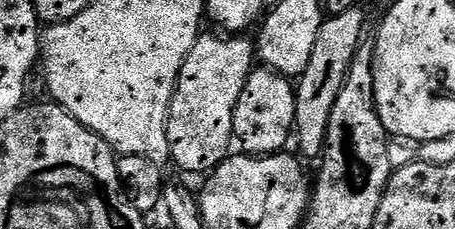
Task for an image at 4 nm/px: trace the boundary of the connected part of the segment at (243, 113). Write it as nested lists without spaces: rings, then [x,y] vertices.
[[[259,66],[250,72],[244,85],[244,93],[240,93],[240,101],[236,101],[234,115],[233,138],[247,155],[277,155],[283,150],[286,142],[291,142],[294,135],[294,114],[296,87],[287,76],[270,68]]]

